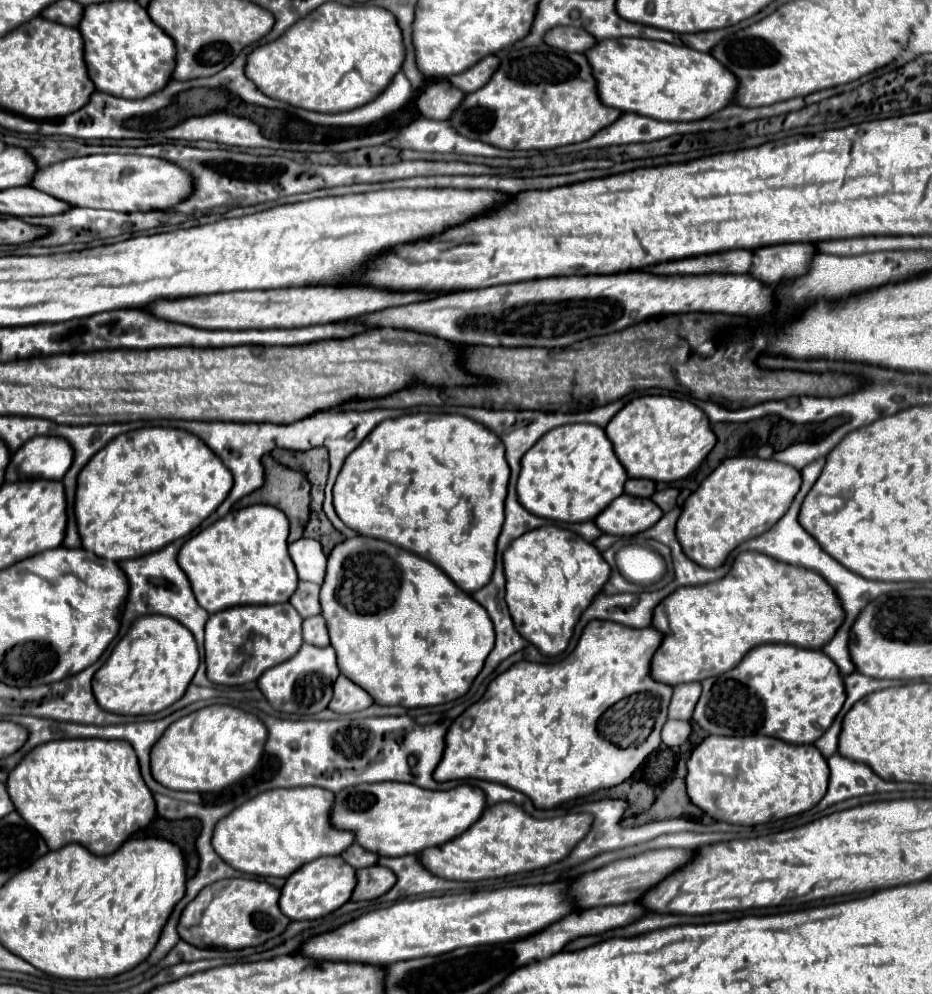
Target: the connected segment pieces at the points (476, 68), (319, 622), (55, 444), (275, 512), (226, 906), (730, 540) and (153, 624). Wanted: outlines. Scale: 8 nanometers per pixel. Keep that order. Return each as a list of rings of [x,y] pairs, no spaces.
[[[486,56],[486,58],[482,58],[478,64],[474,64],[472,68],[468,68],[466,72],[454,74],[454,76],[450,76],[448,80],[450,80],[456,88],[460,88],[460,90],[464,90],[466,94],[470,94],[470,92],[480,90],[480,88],[490,80],[490,76],[498,70],[498,66],[500,66],[498,56]]]
[[[312,616],[312,618],[304,620],[302,630],[304,630],[306,644],[312,644],[312,646],[328,646],[330,644],[326,622],[322,616]]]
[[[32,438],[12,456],[6,480],[16,482],[22,476],[62,480],[68,466],[72,466],[72,446],[64,438]]]
[[[254,504],[236,512],[228,512],[224,518],[192,536],[178,554],[178,564],[190,578],[194,596],[206,612],[220,612],[232,606],[244,604],[280,604],[288,602],[298,586],[294,562],[288,554],[288,518],[282,510],[270,504]]]
[[[250,878],[220,880],[216,886],[204,888],[204,892],[184,908],[178,924],[178,934],[182,940],[192,942],[192,946],[200,948],[242,950],[248,946],[260,946],[266,940],[282,934],[290,924],[290,918],[280,912],[278,900],[280,890],[268,882]]]
[[[758,456],[726,458],[700,486],[692,492],[678,518],[676,536],[684,554],[704,568],[718,568],[728,554],[742,542],[764,534],[790,508],[798,494],[802,476],[794,466],[762,460]]]
[[[168,616],[138,618],[114,646],[106,664],[94,674],[92,690],[106,712],[122,716],[156,714],[180,700],[200,664],[192,632]]]

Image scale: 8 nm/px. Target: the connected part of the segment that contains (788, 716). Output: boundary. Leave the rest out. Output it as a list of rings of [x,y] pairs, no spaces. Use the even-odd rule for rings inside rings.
[[[762,644],[752,648],[730,672],[702,682],[702,696],[692,720],[720,736],[764,734],[792,744],[814,744],[834,722],[844,698],[844,678],[822,650]]]

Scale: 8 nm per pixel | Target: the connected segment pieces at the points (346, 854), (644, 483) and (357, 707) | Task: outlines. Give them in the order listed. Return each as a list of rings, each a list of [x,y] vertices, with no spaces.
[[[356,842],[342,852],[342,858],[344,858],[350,866],[354,866],[354,868],[368,868],[368,866],[374,866],[374,864],[378,862],[378,854],[364,850],[364,848],[362,848],[360,844],[356,844]]]
[[[630,478],[624,486],[624,492],[630,496],[652,496],[654,494],[654,482],[652,480],[634,480]]]
[[[346,676],[336,678],[334,696],[332,696],[332,702],[328,704],[330,710],[334,710],[338,714],[350,714],[350,712],[360,712],[372,704],[374,704],[374,700],[366,690],[356,686]]]

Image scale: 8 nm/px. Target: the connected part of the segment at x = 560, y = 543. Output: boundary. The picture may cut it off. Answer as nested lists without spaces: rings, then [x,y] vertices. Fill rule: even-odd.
[[[542,526],[524,534],[524,538],[516,538],[516,542],[512,542],[512,546],[504,552],[504,574],[506,574],[506,604],[510,608],[516,630],[520,630],[520,634],[528,642],[532,642],[542,654],[556,656],[566,650],[580,614],[590,606],[594,596],[602,592],[604,584],[610,578],[610,566],[596,550],[596,546],[586,542],[582,536],[566,528]]]

